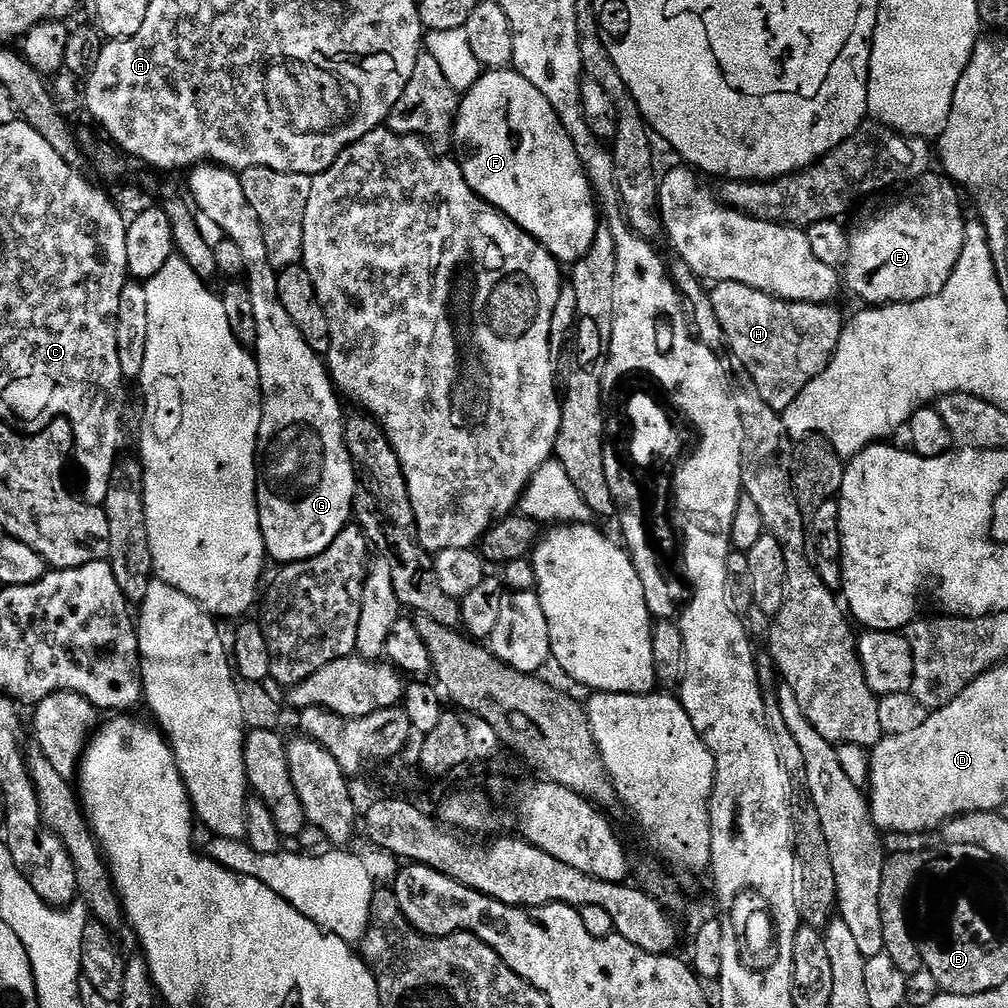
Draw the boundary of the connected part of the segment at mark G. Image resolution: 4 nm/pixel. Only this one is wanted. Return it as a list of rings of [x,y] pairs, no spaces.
[[[201,162],[195,165],[187,176],[188,188],[196,199],[194,204],[199,215],[218,222],[225,237],[238,244],[245,263],[243,275],[246,277],[251,301],[254,304],[254,319],[257,323],[254,355],[264,399],[262,422],[256,443],[258,522],[262,530],[265,553],[271,559],[273,556],[274,559],[280,560],[281,565],[297,564],[299,560],[309,560],[322,554],[322,550],[326,550],[326,546],[330,546],[330,542],[338,538],[340,531],[349,527],[354,516],[356,471],[344,437],[346,412],[340,409],[341,397],[328,374],[327,363],[322,359],[321,353],[312,349],[306,338],[302,338],[302,330],[294,326],[294,318],[286,314],[286,306],[282,306],[278,298],[278,270],[270,262],[270,254],[266,254],[266,238],[262,238],[258,214],[254,214],[254,206],[250,206],[246,190],[242,190],[239,175],[233,169],[221,168],[219,164]]]

